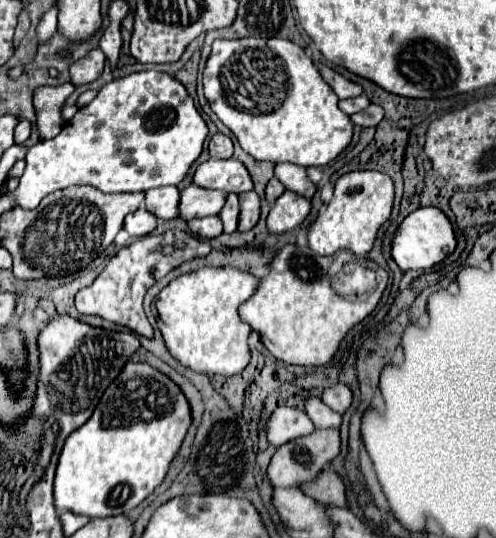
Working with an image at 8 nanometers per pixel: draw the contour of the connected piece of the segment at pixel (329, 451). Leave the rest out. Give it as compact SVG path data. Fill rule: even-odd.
M315 429L311 435L303 435L299 439L293 439L273 453L267 477L277 487L299 487L299 483L315 479L315 475L321 471L325 463L329 463L339 453L339 431L337 429Z

